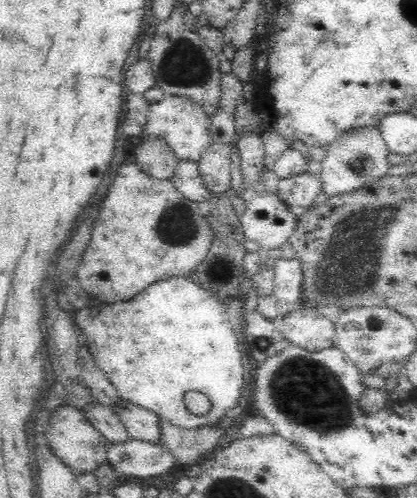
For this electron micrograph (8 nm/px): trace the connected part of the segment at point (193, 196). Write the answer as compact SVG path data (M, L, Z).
M179 161L170 181L176 190L192 203L198 204L211 198L211 194L204 186L204 181L198 172L197 162Z

